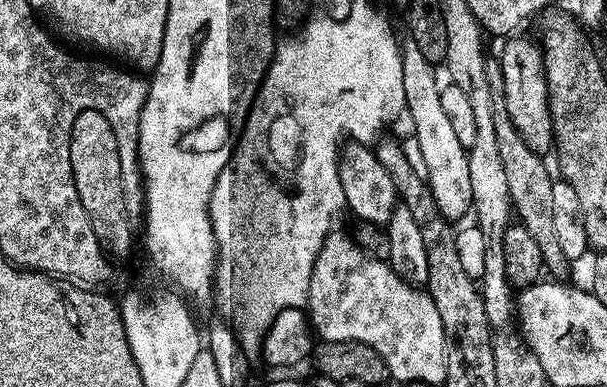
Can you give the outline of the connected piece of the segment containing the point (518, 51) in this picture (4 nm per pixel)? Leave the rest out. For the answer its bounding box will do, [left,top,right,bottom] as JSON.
[498,36,554,156]

